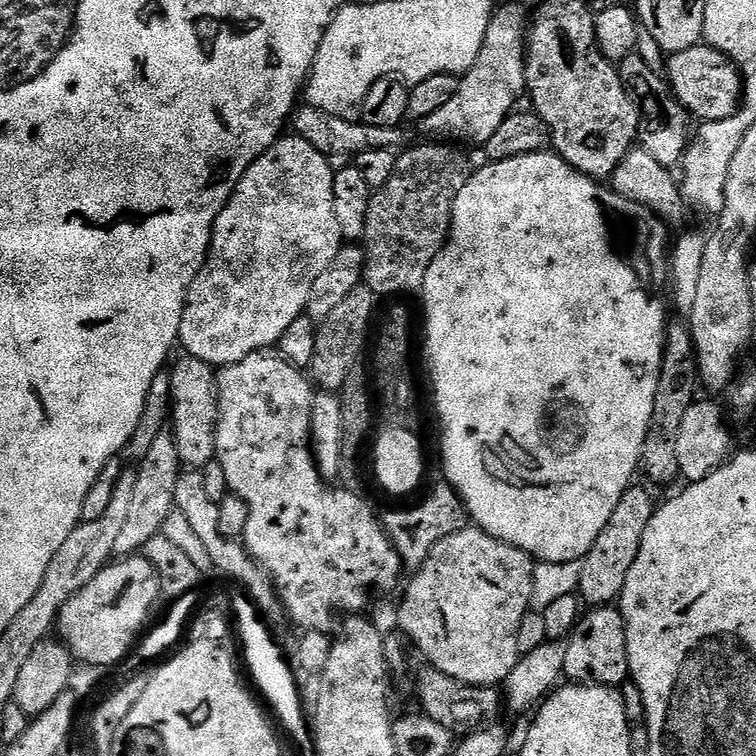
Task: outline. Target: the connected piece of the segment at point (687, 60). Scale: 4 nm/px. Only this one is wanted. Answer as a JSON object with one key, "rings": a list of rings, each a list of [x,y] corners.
{"rings":[[[701,42],[690,50],[673,52],[666,60],[666,79],[673,96],[680,101],[685,112],[697,121],[722,120],[730,118],[740,108],[744,82],[736,65],[716,48],[709,48]]]}

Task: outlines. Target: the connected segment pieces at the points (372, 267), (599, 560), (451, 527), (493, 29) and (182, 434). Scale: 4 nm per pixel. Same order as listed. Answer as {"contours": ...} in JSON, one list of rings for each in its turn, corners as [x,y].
{"contours":[[[[442,142],[428,143],[432,144],[401,151],[390,182],[372,194],[362,241],[368,251],[362,260],[363,283],[380,298],[423,289],[427,271],[451,235],[453,204],[470,175],[468,160],[458,151],[461,149]]],[[[639,486],[629,488],[627,494],[620,499],[618,510],[610,518],[606,530],[602,530],[582,561],[584,573],[578,592],[585,605],[612,606],[619,601],[624,593],[626,578],[630,578],[630,570],[634,570],[634,562],[638,558],[638,552],[642,550],[642,538],[657,507],[658,500]]],[[[441,482],[417,508],[408,508],[405,512],[392,512],[383,517],[382,523],[396,552],[400,555],[400,561],[405,569],[415,570],[430,558],[430,552],[438,542],[455,532],[461,532],[470,524],[470,515],[464,505],[464,500],[456,493],[455,488],[447,482]]],[[[510,2],[495,11],[475,65],[463,73],[454,97],[437,113],[421,121],[420,128],[432,135],[429,137],[454,144],[470,142],[476,146],[490,140],[505,118],[511,115],[520,96],[522,98],[527,91],[524,74],[527,28],[528,17],[524,5]]],[[[190,355],[170,368],[172,377],[172,414],[170,430],[176,437],[181,465],[200,470],[216,459],[216,422],[220,418],[220,401],[216,399],[217,369]]]]}

